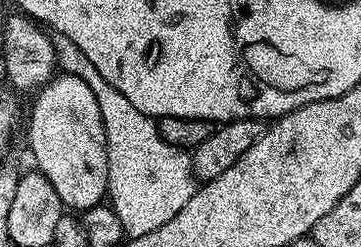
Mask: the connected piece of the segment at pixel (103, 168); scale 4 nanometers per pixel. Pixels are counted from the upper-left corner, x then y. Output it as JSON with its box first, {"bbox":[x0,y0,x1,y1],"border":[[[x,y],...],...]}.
{"bbox":[29,73,109,211],"border":[[[61,73],[47,82],[33,99],[29,149],[37,160],[36,168],[55,187],[55,195],[59,195],[66,210],[84,211],[102,204],[109,192],[109,164],[103,115],[99,115],[99,103],[91,87],[75,75]]]}

